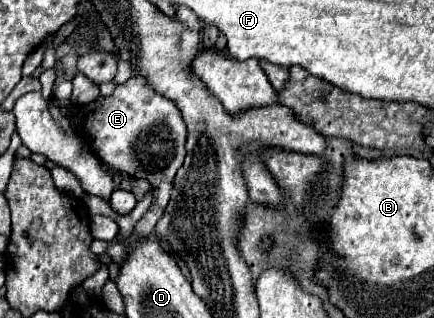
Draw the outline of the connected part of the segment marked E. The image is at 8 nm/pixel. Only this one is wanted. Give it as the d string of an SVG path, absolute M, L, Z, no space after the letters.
M129 78L111 96L97 96L97 100L77 104L73 110L77 116L77 132L89 140L91 150L111 172L127 174L127 178L145 178L155 188L175 180L185 158L187 128L179 108L151 90L141 78Z

